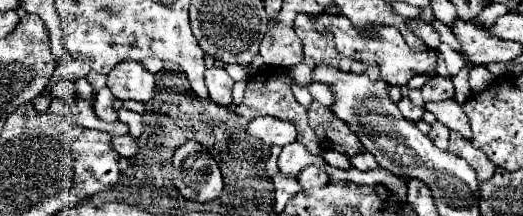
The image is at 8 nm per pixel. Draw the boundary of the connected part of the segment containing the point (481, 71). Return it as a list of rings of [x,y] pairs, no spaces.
[[[477,65],[469,72],[469,86],[471,86],[473,92],[479,92],[479,90],[485,90],[487,84],[493,82],[495,78],[485,66]]]

